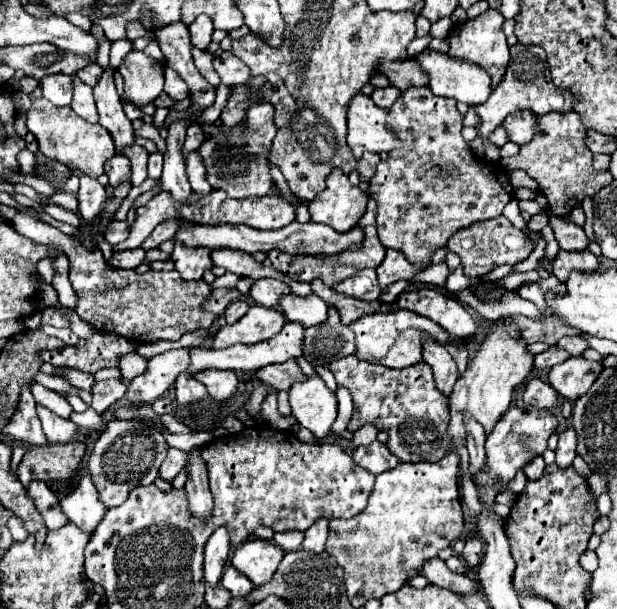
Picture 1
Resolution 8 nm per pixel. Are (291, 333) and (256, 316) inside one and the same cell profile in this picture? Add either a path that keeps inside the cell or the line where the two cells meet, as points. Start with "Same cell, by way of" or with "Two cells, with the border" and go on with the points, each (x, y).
Two cells, with the border (211, 346), (215, 349), (222, 349), (237, 343), (257, 344), (278, 335), (278, 332), (282, 331), (287, 321)

